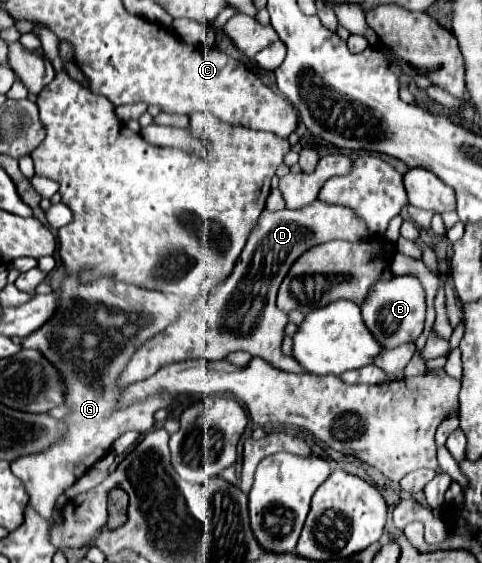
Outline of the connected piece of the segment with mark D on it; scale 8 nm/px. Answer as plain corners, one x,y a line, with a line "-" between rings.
315,200
307,208
299,210
283,210
283,212
267,212
257,220
257,226
249,234
249,240
235,264
231,276
215,288
211,302
195,314
195,320
189,322
187,310
169,324
163,332
153,336
149,344
143,344
139,352
127,364
127,372
123,372
123,384
141,382
153,376
163,364
181,362
189,358
205,358
205,360
223,360
229,352
249,352
267,360
271,366
285,372
303,372
299,364
291,356
281,354
283,328
287,324
287,314
275,306
277,290
287,276
293,262
305,254
309,248
331,242
331,240
365,240
369,238
369,230
365,220
361,220
351,208
325,204

